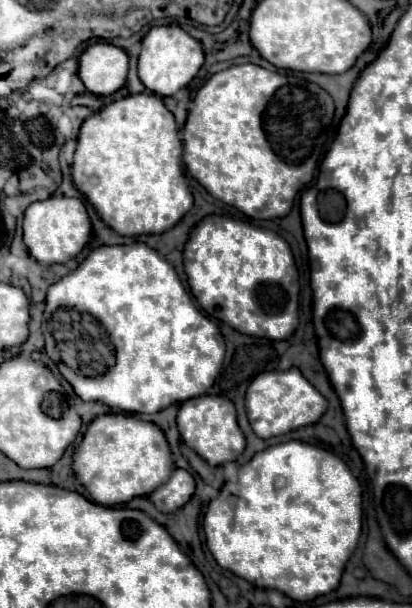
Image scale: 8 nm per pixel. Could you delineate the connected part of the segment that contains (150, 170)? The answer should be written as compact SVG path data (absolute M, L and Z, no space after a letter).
M145 91L117 99L85 119L71 175L75 187L119 235L160 234L169 231L193 207L181 153L183 143L173 113L163 105L159 95Z

